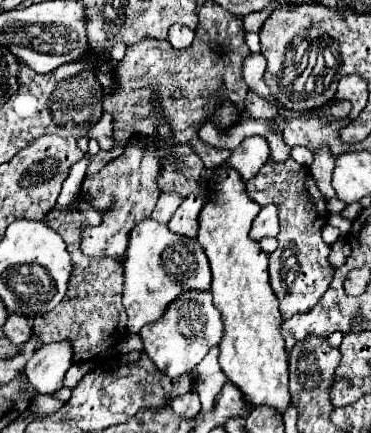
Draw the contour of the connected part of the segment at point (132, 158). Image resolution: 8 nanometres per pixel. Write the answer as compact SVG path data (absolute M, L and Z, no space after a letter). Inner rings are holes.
M138 141L134 145L128 145L124 153L118 159L110 161L102 171L84 179L80 197L86 199L102 215L102 223L98 227L90 227L84 231L80 249L84 249L88 257L98 257L98 255L122 257L128 245L130 229L140 221L142 215L150 217L156 199L160 195L156 187L160 161L156 157L158 155L154 151L144 149L144 145Z

